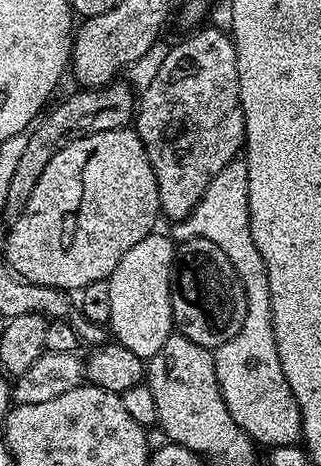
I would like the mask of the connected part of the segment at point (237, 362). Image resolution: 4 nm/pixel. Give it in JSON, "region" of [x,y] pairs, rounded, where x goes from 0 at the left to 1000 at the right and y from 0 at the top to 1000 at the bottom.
{"region":[[[729,343],[654,386],[629,429],[617,429],[611,444],[545,479],[530,494],[533,509],[551,521],[576,519],[595,511],[639,511],[654,524],[679,524],[704,558],[729,575],[754,618],[766,627],[766,687],[754,687],[754,704],[741,704],[741,721],[704,730],[704,738],[670,745],[673,805],[692,850],[704,858],[704,876],[717,876],[717,893],[785,946],[822,961],[850,957],[919,957],[938,946],[947,921],[941,893],[922,865],[916,841],[879,798],[879,773],[866,773],[866,747],[854,738],[854,704],[847,702],[847,663],[841,661],[841,601],[829,592],[829,567],[816,558],[816,541],[804,541],[804,524],[791,524],[791,506],[779,498],[779,446],[773,444],[773,371],[766,352],[754,343]]]}

